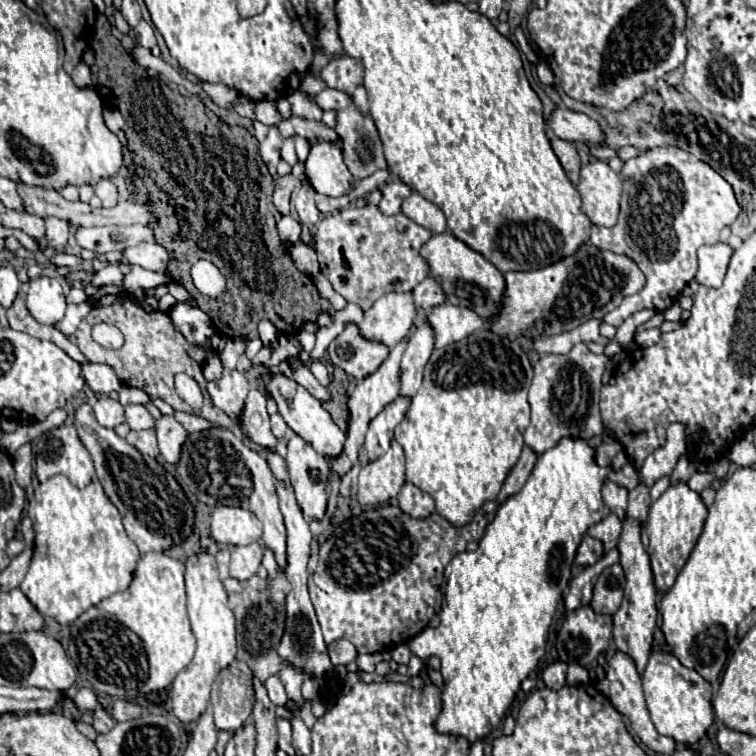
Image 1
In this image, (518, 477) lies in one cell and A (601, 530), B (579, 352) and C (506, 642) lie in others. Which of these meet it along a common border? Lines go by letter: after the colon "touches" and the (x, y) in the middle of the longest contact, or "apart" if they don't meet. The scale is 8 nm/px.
A: apart
B: touches (532, 449)
C: touches (524, 483)

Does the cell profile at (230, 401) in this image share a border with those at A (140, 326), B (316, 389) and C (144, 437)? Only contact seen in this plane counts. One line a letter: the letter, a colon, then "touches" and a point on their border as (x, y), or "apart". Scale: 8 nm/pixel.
A: touches (217, 406)
B: apart
C: apart

